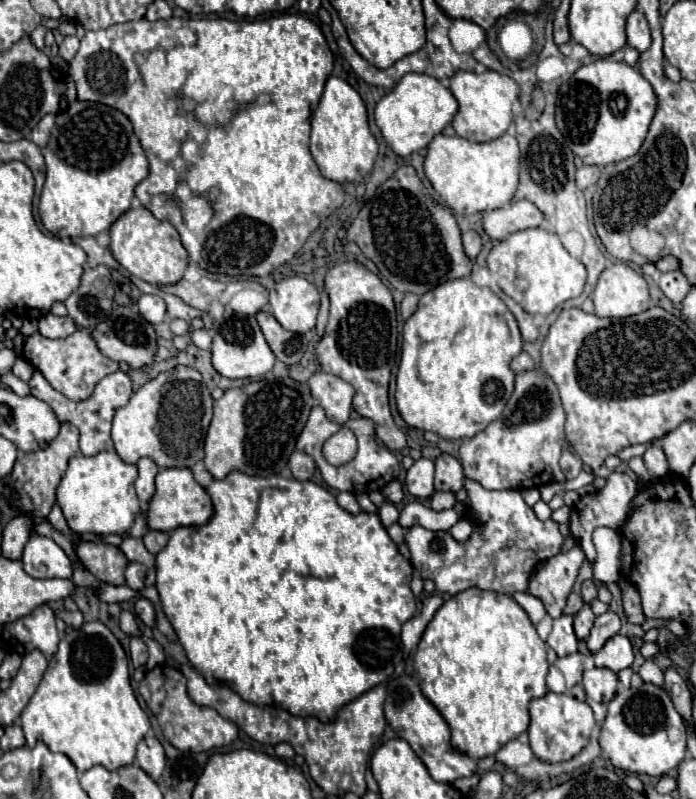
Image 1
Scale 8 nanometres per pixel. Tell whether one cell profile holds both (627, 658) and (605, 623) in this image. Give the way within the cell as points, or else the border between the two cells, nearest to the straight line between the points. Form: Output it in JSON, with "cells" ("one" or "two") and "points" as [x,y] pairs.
{"cells":"two","points":[[591,655],[600,650],[612,636],[619,634]]}

